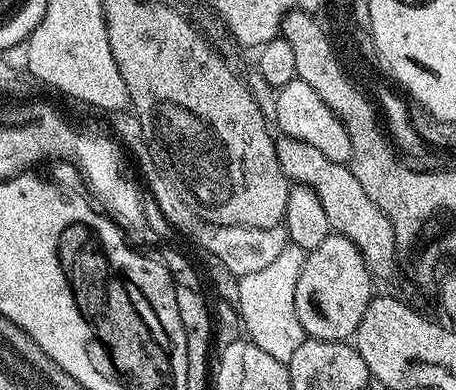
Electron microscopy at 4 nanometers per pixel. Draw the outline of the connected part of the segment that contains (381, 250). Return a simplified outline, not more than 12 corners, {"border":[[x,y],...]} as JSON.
{"border":[[276,138],[289,183],[318,196],[373,279],[398,274],[390,220],[351,165]]}

